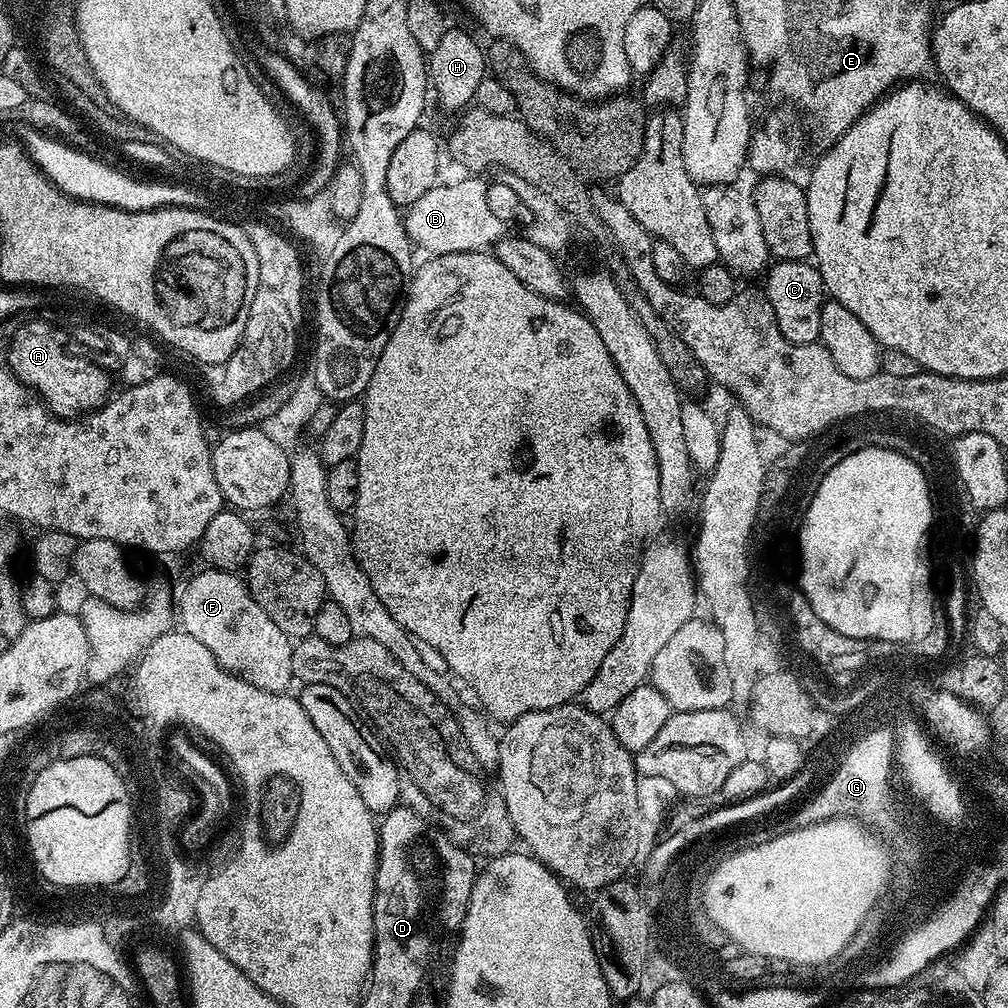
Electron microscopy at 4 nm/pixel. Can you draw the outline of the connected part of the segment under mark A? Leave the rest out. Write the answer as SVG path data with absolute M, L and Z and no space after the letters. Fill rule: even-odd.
M32 320L29 324L22 325L12 336L6 364L27 388L40 397L51 415L79 418L101 408L109 399L108 376L103 367L88 370L88 363L93 359L91 355L74 354L74 358L62 356L60 336L63 332L63 327L47 324L44 320Z

